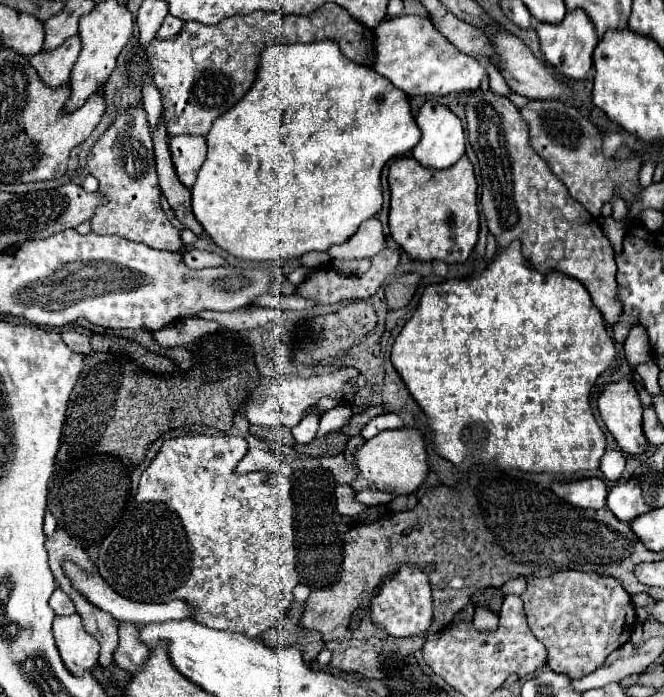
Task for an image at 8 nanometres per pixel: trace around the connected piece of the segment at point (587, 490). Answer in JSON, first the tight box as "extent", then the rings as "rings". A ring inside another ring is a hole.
{"extent":[552,478,608,510],"rings":[[[584,478],[568,484],[552,484],[552,490],[562,500],[566,500],[568,504],[574,504],[576,508],[586,508],[586,510],[606,508],[608,486],[604,478]]]}

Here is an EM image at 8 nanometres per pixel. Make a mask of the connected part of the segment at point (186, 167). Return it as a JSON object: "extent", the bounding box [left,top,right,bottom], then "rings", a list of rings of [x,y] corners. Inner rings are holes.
{"extent":[170,136,206,188],"rings":[[[174,136],[170,138],[170,152],[174,160],[176,174],[186,188],[192,188],[196,182],[196,172],[206,156],[206,142],[202,136]]]}

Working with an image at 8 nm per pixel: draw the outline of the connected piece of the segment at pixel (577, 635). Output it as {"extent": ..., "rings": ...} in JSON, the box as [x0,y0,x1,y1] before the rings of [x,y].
{"extent":[520,572,636,678],"rings":[[[556,572],[552,576],[526,578],[526,592],[520,596],[524,602],[524,612],[528,618],[530,632],[546,646],[548,666],[554,672],[568,674],[570,678],[586,676],[600,668],[610,652],[618,650],[622,644],[630,640],[630,634],[636,626],[636,610],[632,606],[630,594],[614,580],[612,576],[598,576],[596,572]]]}

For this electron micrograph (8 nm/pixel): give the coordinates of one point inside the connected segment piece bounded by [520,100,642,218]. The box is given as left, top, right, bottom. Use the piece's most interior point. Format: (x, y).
(565, 138)

